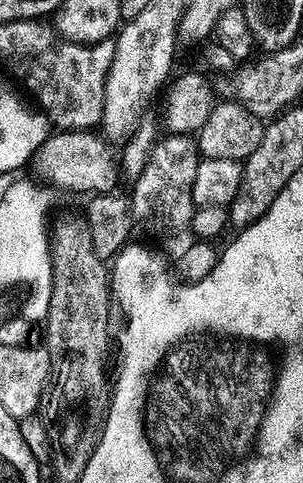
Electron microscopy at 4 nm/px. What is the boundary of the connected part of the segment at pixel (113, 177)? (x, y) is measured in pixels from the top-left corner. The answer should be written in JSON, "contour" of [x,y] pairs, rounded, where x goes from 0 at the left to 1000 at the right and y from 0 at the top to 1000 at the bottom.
{"contour":[[[304,269],[185,271],[158,280],[152,294],[119,313],[119,321],[99,333],[99,348],[119,354],[122,366],[116,364],[116,371],[149,383],[175,381],[185,389],[241,389],[251,398],[290,398],[287,402],[366,400],[380,391],[370,387],[389,381],[389,340],[376,323],[370,331],[370,323],[356,315],[363,313],[360,304],[347,298],[347,292]]]}

